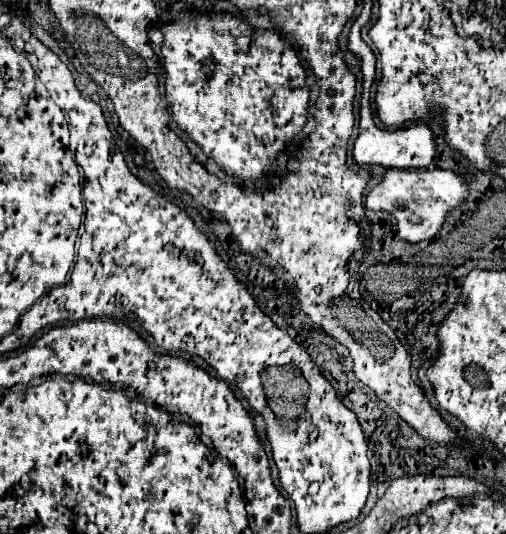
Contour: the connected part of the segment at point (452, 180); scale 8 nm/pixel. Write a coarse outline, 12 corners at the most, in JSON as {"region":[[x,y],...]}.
{"region":[[390,169],[368,209],[408,243],[432,239],[470,195],[450,169]]}

